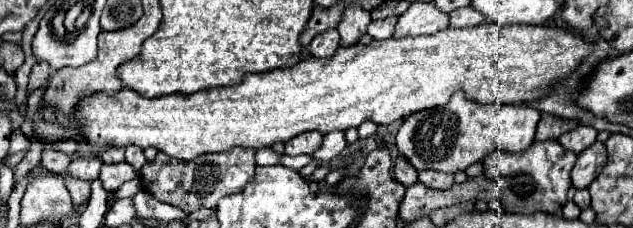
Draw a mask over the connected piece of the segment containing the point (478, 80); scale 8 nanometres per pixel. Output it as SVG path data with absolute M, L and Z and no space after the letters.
M487 22L475 28L447 28L431 36L409 36L409 38L389 38L389 40L373 40L365 46L353 44L347 48L339 48L337 54L329 60L305 58L297 66L279 68L263 74L247 74L247 78L239 86L223 86L211 88L205 92L197 92L193 96L157 96L145 98L131 88L121 88L117 94L95 92L81 98L71 116L61 114L59 108L47 104L43 110L43 118L47 122L57 122L63 128L69 128L73 122L79 126L81 138L95 146L121 146L127 148L131 144L139 148L157 148L167 156L179 160L193 160L201 154L211 152L227 152L235 146L241 148L267 148L275 142L287 142L301 132L321 132L329 134L333 130L357 128L361 122L369 120L375 124L391 124L399 118L407 118L419 110L437 108L449 102L455 90L463 90L467 100L473 102L503 102L503 104L519 104L541 98L549 92L549 84L553 80L563 78L573 72L579 62L593 50L593 44L585 42L577 32L555 28L555 26L501 26Z

